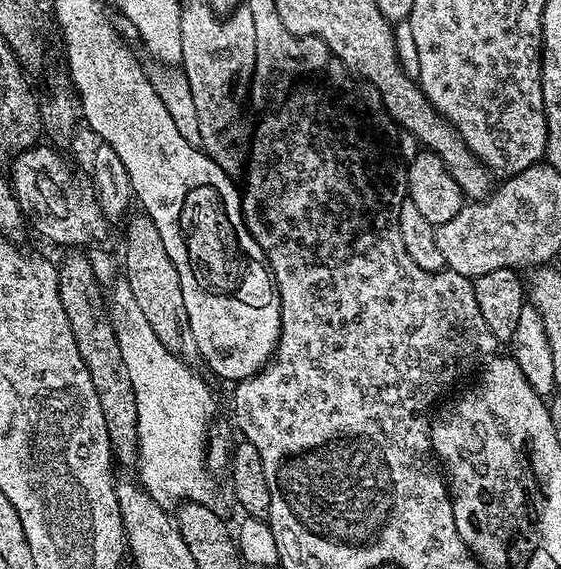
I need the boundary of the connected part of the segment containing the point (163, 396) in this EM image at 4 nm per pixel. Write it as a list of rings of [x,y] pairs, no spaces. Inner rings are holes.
[[[118,281],[113,289],[113,305],[117,311],[113,330],[119,351],[123,351],[123,363],[127,363],[127,372],[131,374],[131,387],[135,387],[135,403],[139,407],[135,472],[151,499],[172,510],[186,499],[196,498],[201,485],[211,478],[207,468],[207,442],[211,436],[209,416],[213,413],[213,393],[188,360],[159,343],[159,335],[151,331],[147,319],[143,319],[143,311],[139,311],[139,303],[131,295],[129,282]]]

